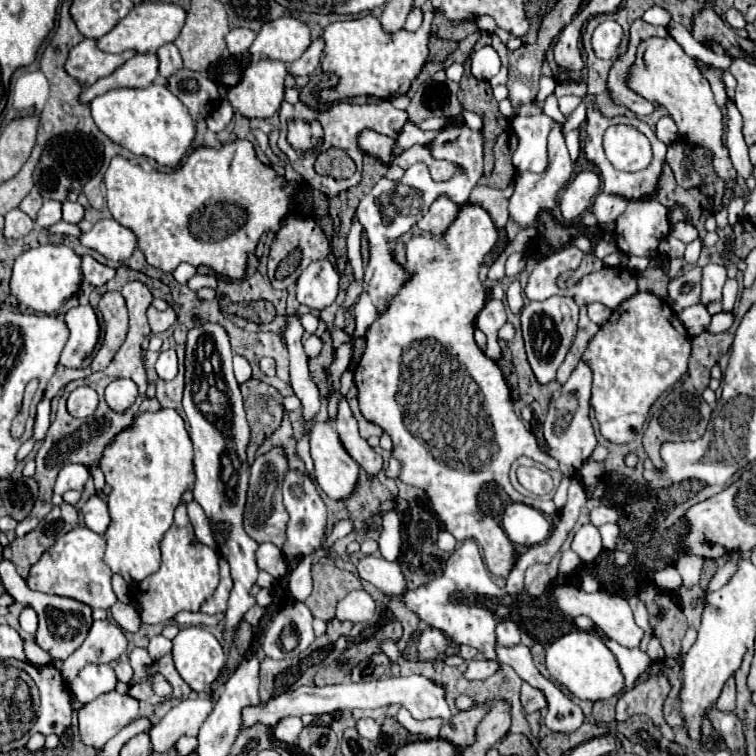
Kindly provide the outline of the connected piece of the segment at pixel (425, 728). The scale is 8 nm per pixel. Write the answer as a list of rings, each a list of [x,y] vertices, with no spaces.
[[[399,709],[397,713],[397,721],[403,723],[403,727],[407,727],[407,731],[411,731],[413,735],[417,735],[417,739],[437,739],[439,737],[439,729],[443,725],[443,721],[439,719],[429,719],[429,721],[417,721],[411,717],[411,713],[407,709]]]

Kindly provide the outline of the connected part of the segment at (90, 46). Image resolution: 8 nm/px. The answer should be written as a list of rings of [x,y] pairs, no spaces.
[[[83,39],[79,45],[75,45],[67,59],[67,73],[75,77],[81,85],[91,85],[101,77],[111,75],[117,67],[121,67],[125,61],[135,57],[137,51],[123,51],[123,53],[105,53],[97,47],[95,39]]]

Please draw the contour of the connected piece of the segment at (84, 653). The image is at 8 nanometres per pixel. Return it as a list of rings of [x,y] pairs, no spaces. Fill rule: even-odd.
[[[95,621],[85,643],[63,661],[63,677],[67,683],[75,679],[79,667],[87,663],[111,663],[119,659],[127,649],[127,637],[123,629],[111,621]]]

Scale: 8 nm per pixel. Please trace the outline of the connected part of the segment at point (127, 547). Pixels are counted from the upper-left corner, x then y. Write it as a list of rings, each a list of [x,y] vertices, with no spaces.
[[[159,409],[155,413],[145,413],[135,417],[133,425],[115,437],[111,447],[107,447],[107,451],[103,453],[99,465],[101,471],[105,473],[105,481],[111,485],[111,493],[109,493],[111,523],[109,529],[105,531],[105,541],[107,541],[105,563],[113,573],[121,575],[129,585],[137,585],[159,569],[159,541],[173,523],[173,511],[181,503],[183,491],[193,487],[195,475],[193,475],[191,437],[185,429],[183,419],[175,409]]]

